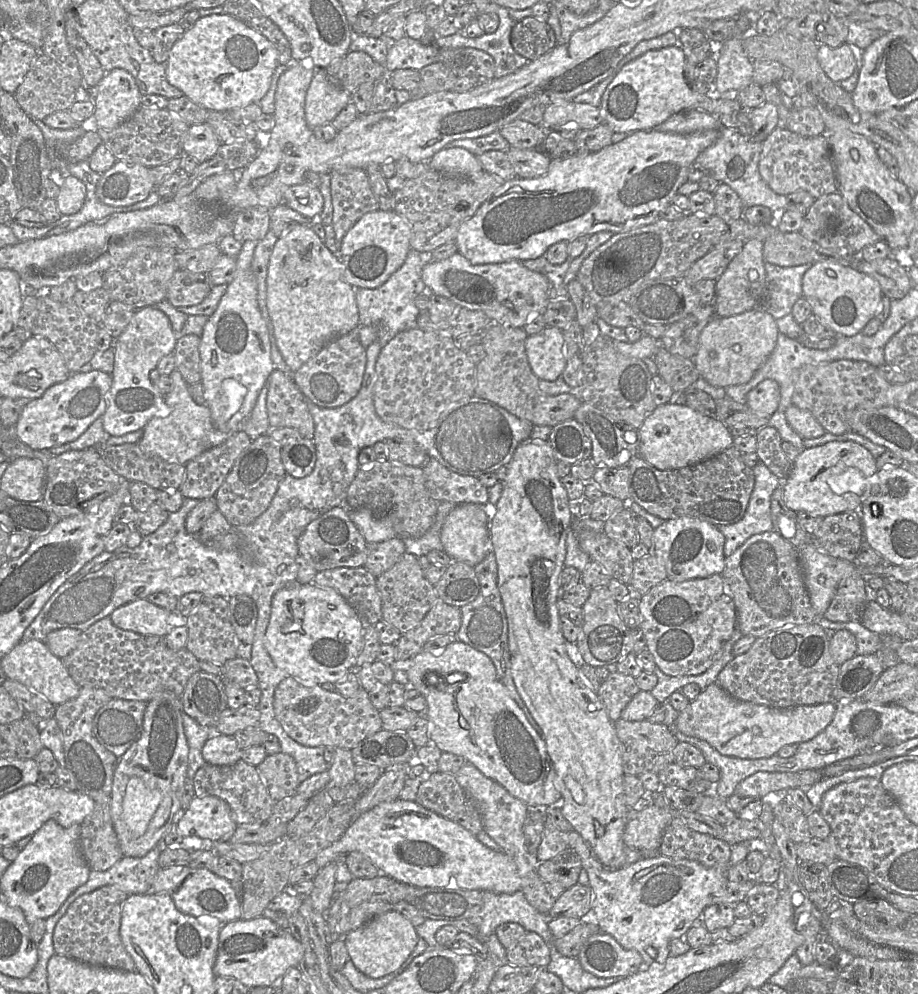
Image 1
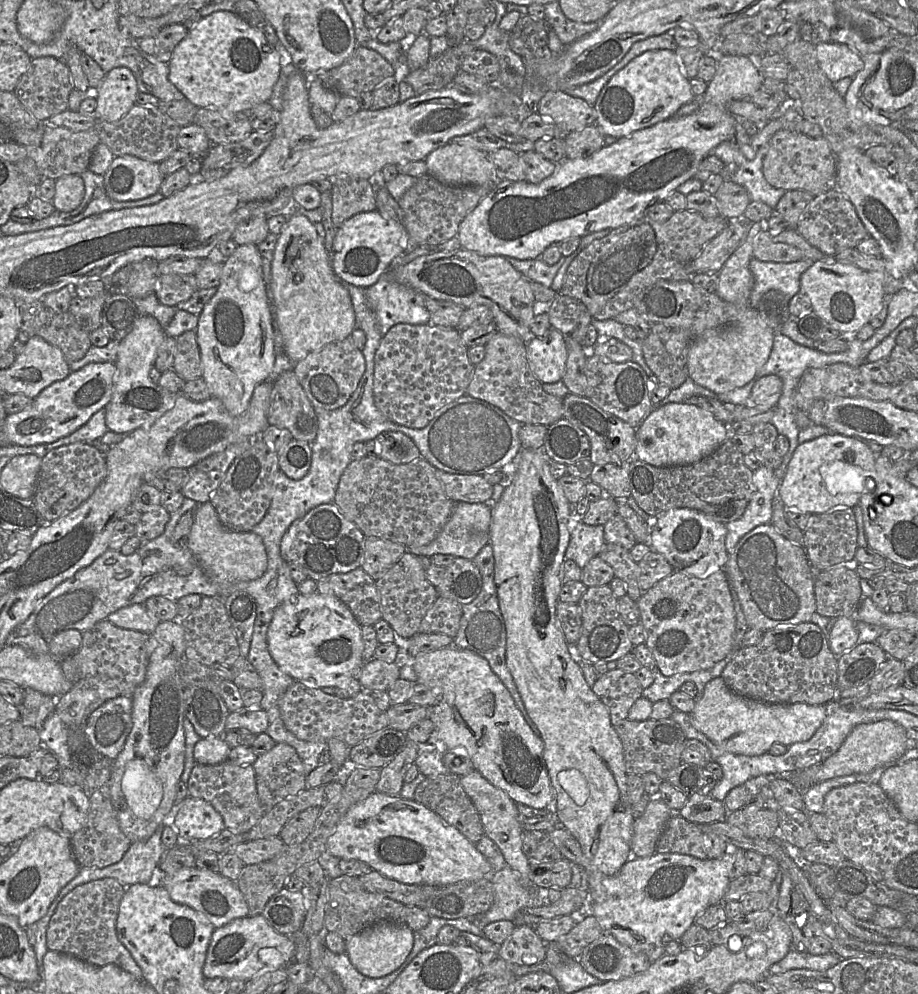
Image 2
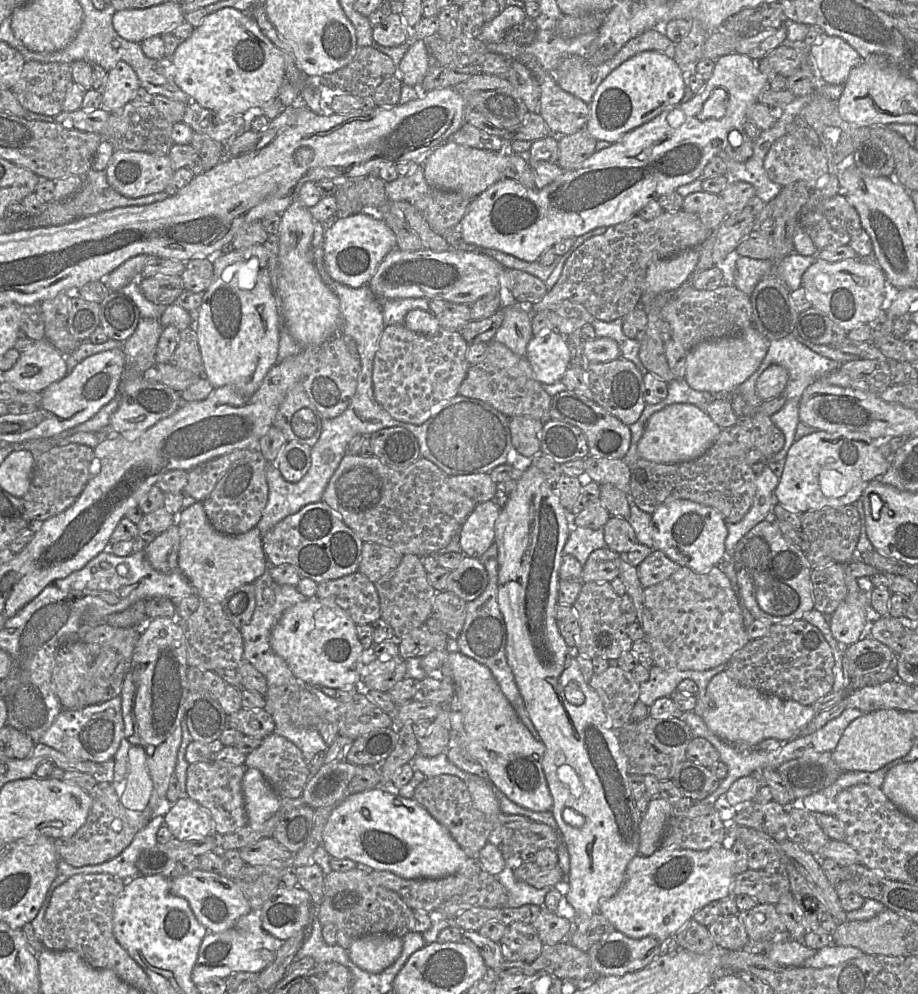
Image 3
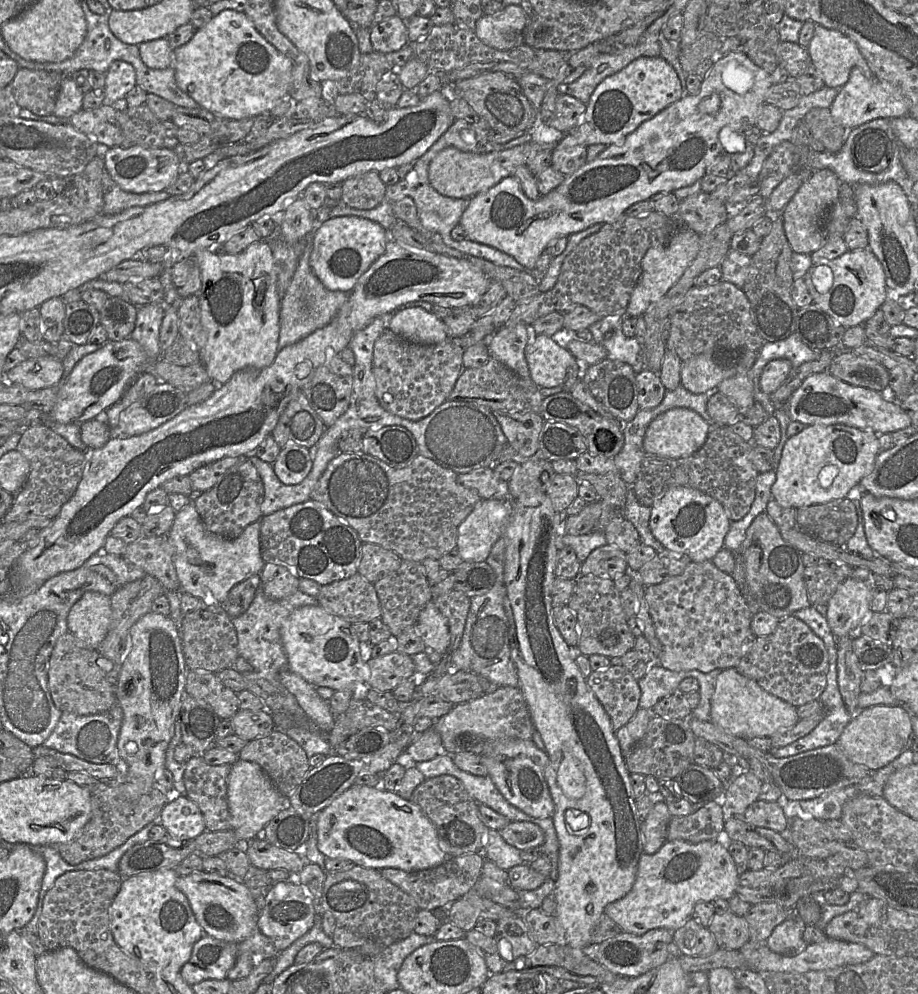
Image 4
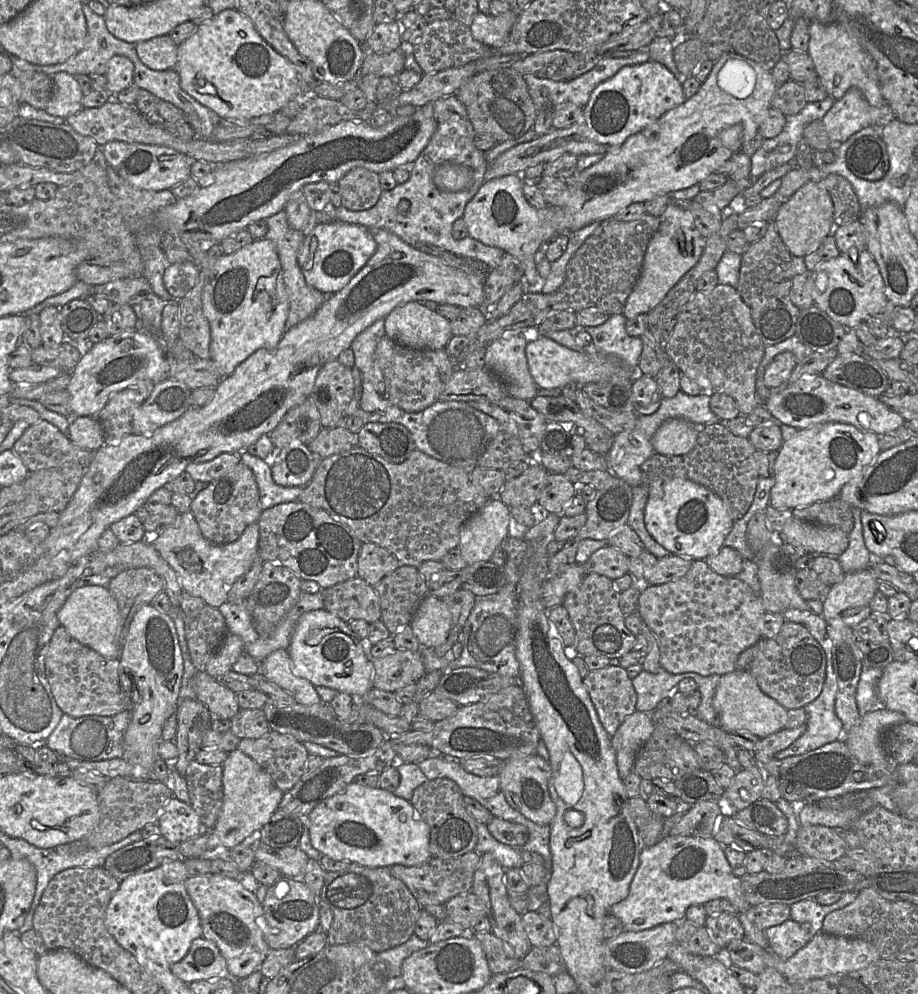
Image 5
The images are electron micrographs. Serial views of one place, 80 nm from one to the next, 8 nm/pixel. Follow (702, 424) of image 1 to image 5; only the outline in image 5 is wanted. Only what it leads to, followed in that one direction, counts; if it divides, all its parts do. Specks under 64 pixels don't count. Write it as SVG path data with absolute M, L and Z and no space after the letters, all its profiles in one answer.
M684 419L665 421L655 432L652 445L655 454L679 456L689 453L696 445L699 427Z

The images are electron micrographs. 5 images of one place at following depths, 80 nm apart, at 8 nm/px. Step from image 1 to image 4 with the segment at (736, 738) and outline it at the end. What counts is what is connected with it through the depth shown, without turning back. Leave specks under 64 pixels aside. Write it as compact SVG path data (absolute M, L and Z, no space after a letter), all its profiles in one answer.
M735 668L723 669L718 675L711 698L710 716L713 724L744 739L770 738L780 731L792 728L800 720L797 707L768 693L755 680L740 674Z

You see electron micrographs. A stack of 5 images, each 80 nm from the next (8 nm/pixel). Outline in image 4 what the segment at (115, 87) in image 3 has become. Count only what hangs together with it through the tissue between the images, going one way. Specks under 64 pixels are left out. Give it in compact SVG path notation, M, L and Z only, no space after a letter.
M122 60L114 61L106 73L103 104L121 104L135 86L136 72L133 65Z

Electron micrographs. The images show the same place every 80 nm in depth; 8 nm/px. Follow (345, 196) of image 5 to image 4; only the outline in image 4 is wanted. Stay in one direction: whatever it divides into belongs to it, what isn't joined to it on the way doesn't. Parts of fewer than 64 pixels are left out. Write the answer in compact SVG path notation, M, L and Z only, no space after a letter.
M369 171L342 182L341 201L352 208L368 210L383 201L385 191L379 172Z

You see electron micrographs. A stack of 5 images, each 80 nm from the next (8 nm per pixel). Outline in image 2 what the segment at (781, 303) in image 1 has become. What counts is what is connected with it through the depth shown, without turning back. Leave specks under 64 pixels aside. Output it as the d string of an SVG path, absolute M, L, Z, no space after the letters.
M753 258L749 268L754 277L750 306L757 309L762 296L769 290L780 291L787 299L800 292L800 277L815 261L790 263L764 262Z

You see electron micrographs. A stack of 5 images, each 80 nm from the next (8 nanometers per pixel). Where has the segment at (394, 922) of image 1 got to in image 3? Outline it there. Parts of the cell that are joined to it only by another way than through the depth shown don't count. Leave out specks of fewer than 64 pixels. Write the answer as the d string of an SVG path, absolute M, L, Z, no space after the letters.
M366 935L353 940L347 951L356 966L370 973L380 973L397 960L402 946L400 937Z

